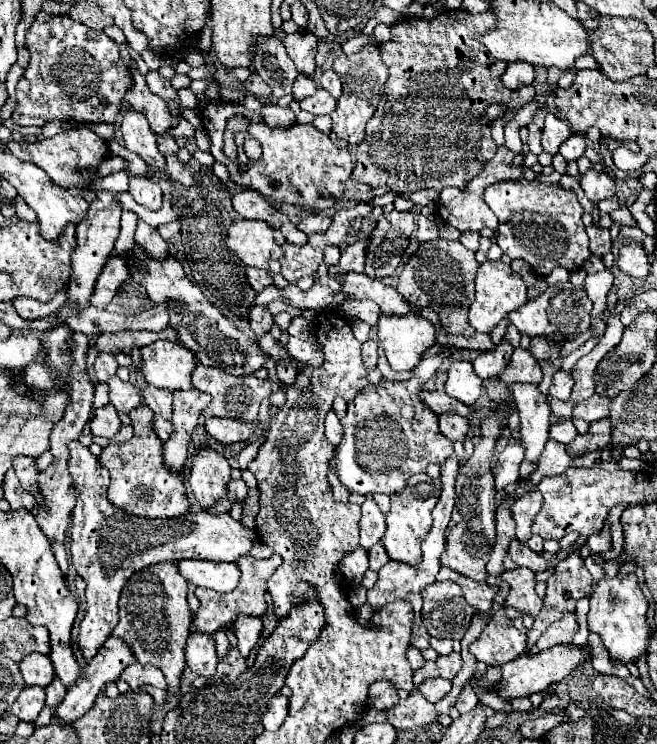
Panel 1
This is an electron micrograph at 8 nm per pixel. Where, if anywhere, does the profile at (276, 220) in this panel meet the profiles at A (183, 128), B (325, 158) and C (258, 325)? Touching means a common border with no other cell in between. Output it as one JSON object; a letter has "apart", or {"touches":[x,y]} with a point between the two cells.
{"A":"apart","B":{"touches":[258,192]},"C":"apart"}

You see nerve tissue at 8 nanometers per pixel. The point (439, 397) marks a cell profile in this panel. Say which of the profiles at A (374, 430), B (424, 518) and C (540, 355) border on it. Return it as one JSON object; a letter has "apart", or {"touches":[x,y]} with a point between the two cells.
{"A":{"touches":[424,402]},"B":"apart","C":"apart"}

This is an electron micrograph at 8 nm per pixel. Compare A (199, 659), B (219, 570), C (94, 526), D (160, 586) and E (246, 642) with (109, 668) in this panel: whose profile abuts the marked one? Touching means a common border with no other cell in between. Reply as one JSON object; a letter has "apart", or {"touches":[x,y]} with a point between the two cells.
{"A":"apart","B":"apart","C":{"touches":[99,649]},"D":{"touches":[127,644]},"E":"apart"}

